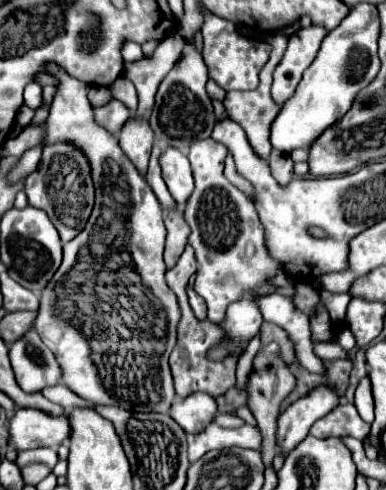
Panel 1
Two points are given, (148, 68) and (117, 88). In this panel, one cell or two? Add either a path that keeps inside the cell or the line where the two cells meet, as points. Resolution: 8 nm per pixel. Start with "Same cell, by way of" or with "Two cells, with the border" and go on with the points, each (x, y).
Two cells, with the border (122, 75), (124, 76), (124, 78), (131, 80), (134, 83), (134, 86), (137, 90), (139, 104), (137, 110), (132, 114)

